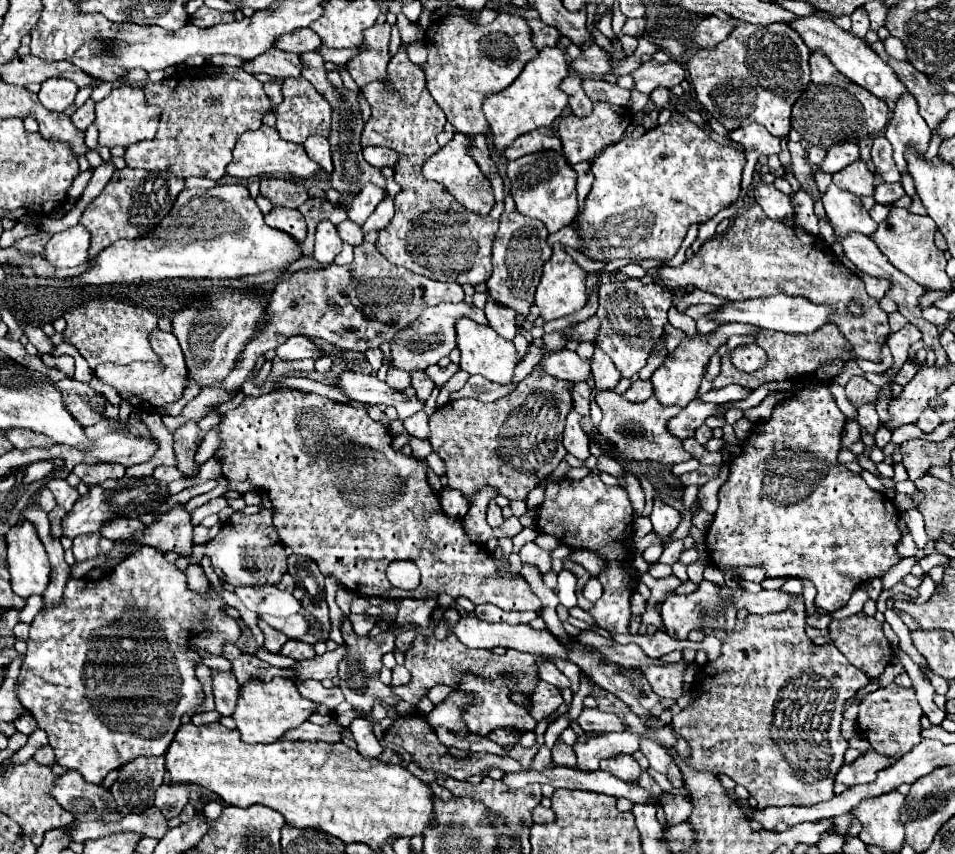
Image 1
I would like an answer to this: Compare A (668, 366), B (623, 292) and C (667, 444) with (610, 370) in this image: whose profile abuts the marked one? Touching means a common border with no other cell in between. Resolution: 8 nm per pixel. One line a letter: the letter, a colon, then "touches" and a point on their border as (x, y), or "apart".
A: apart
B: touches (611, 360)
C: touches (603, 391)

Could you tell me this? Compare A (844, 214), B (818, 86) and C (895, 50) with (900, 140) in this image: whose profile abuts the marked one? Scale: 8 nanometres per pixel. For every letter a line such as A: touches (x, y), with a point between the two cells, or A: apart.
A: apart
B: touches (887, 122)
C: apart

